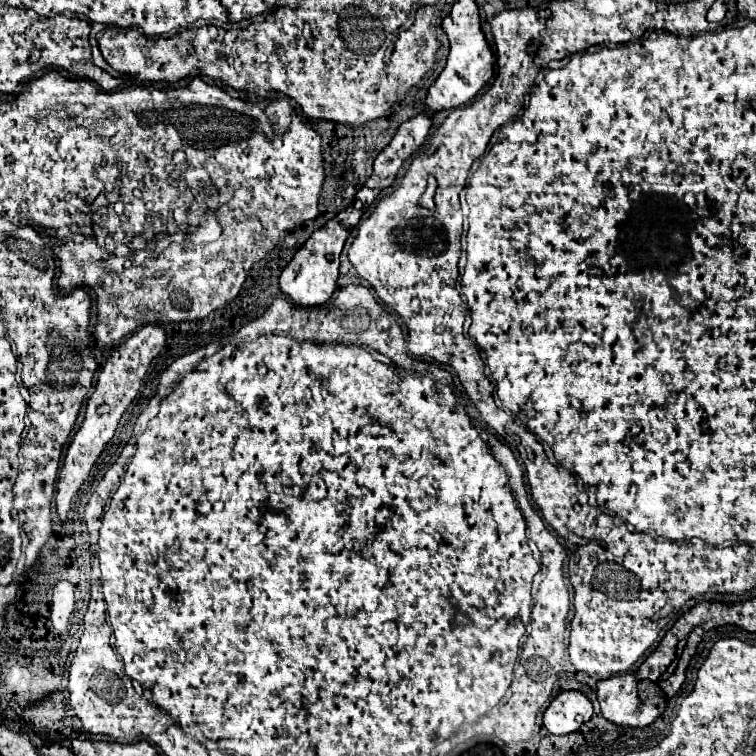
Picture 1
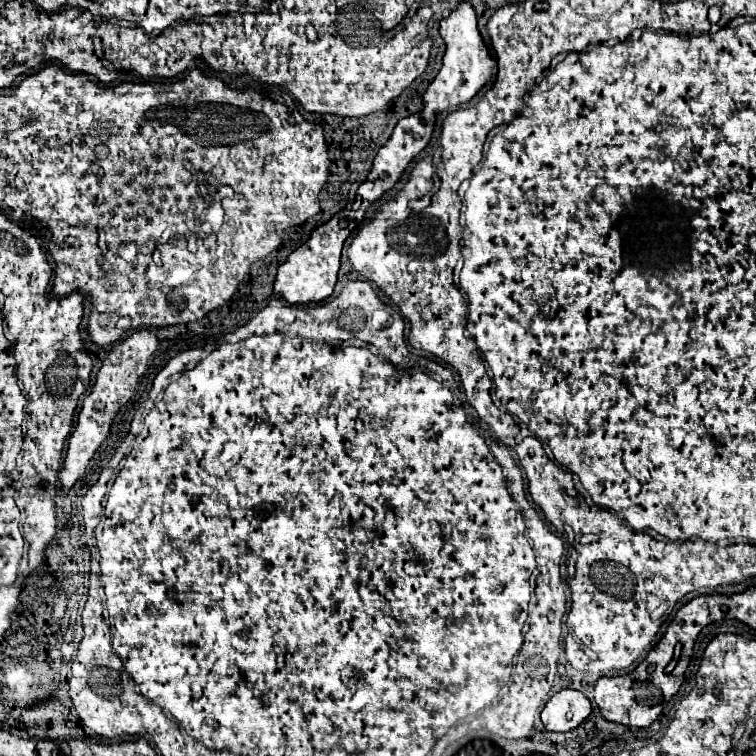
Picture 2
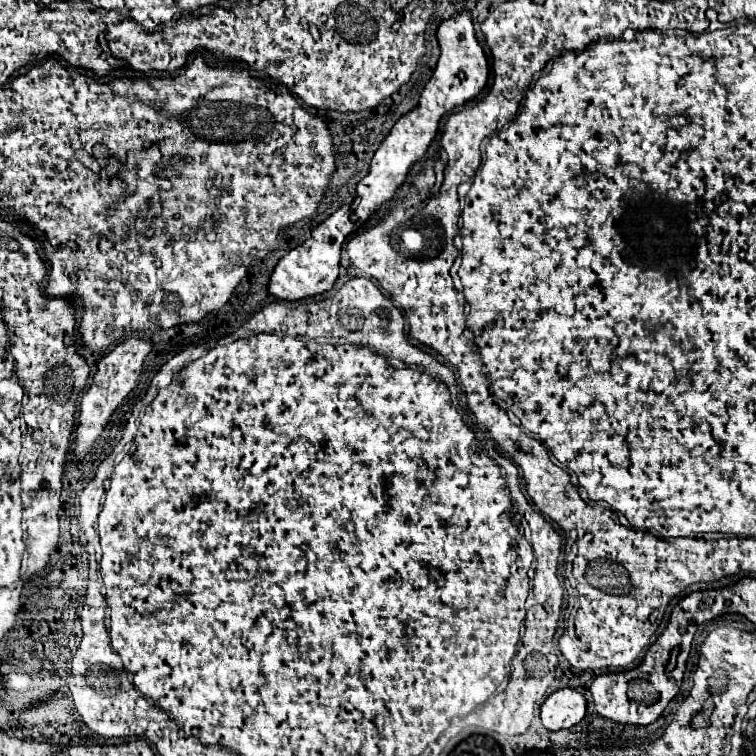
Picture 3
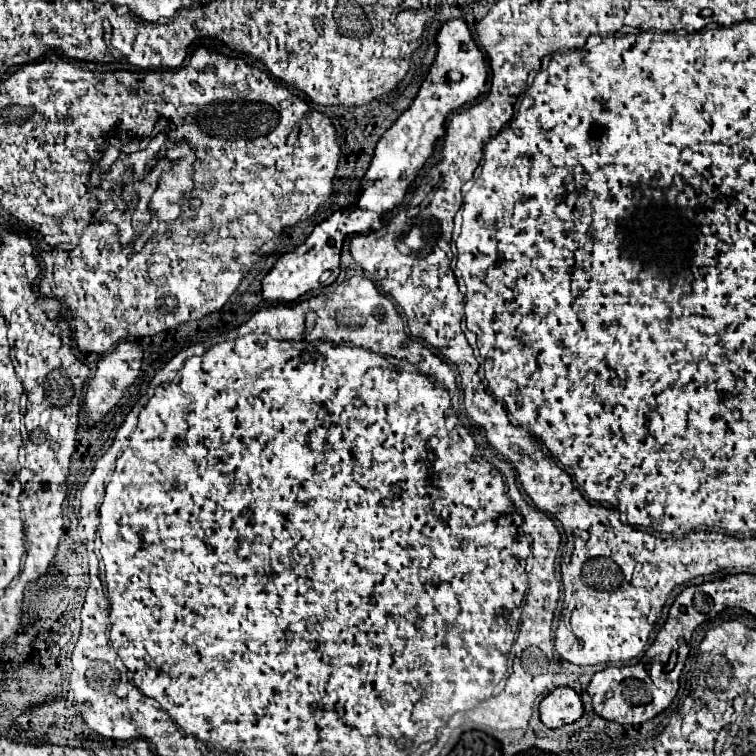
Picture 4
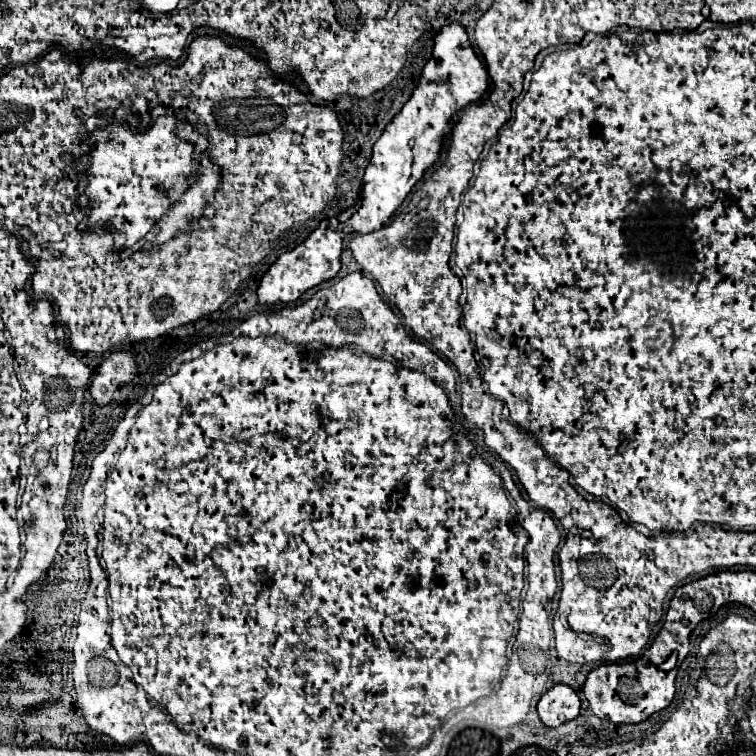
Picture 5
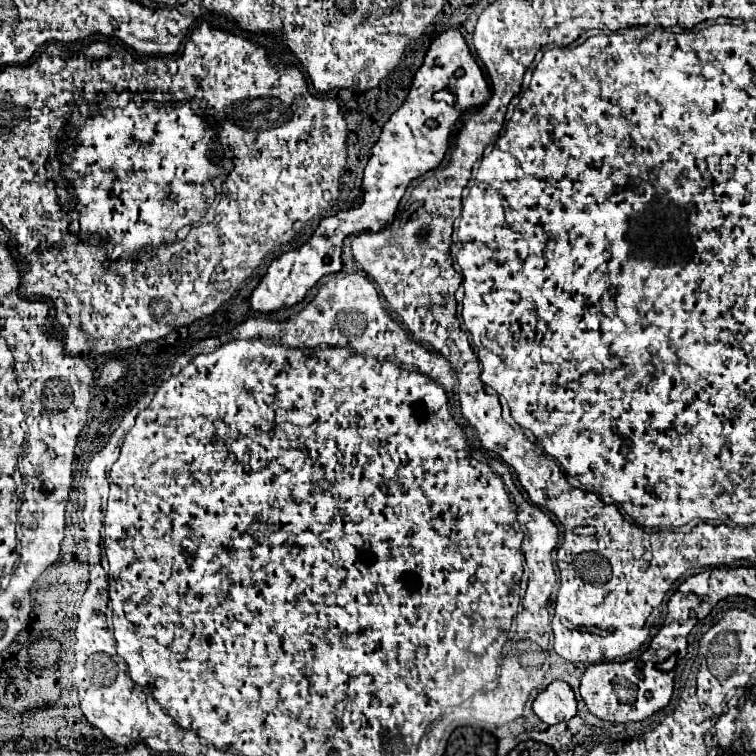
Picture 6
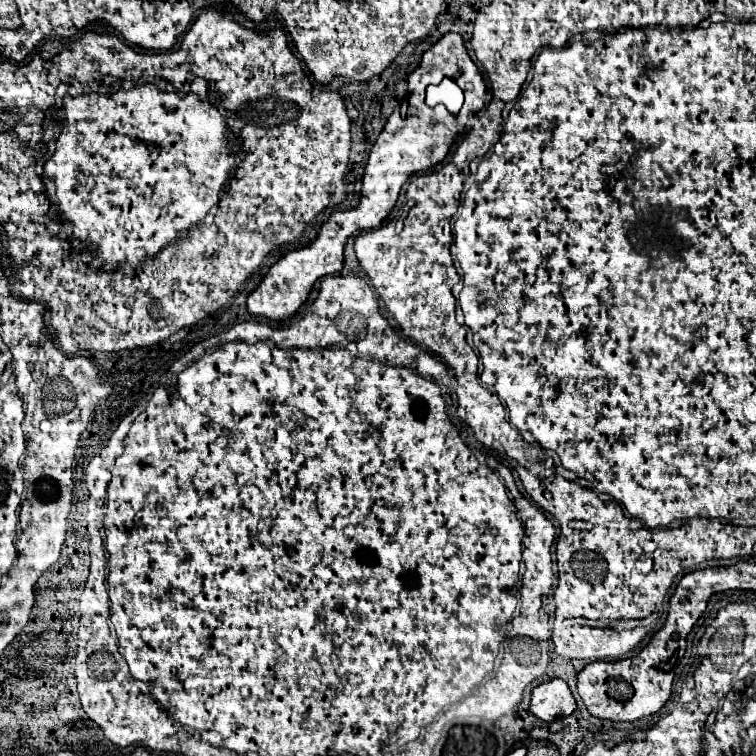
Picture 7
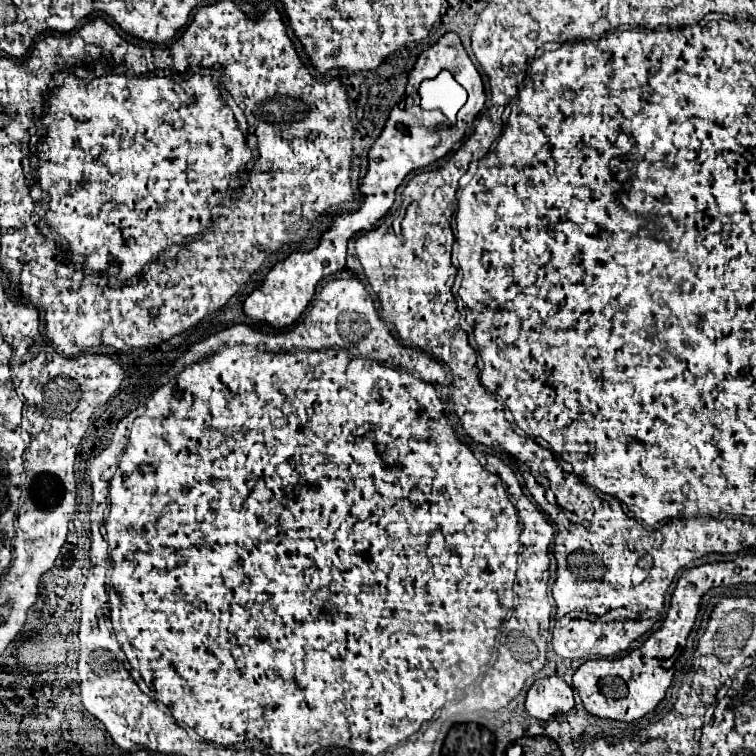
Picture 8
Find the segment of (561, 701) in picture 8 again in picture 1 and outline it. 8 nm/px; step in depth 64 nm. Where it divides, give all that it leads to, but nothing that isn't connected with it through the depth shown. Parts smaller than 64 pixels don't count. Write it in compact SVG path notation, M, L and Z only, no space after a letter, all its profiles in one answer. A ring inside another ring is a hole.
M578 690L560 692L544 712L544 726L552 734L576 732L592 718L592 702Z

